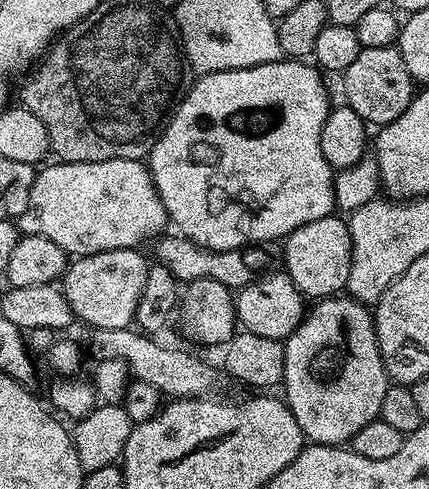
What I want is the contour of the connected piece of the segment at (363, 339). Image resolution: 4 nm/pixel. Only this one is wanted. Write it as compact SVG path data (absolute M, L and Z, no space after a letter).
M332 296L325 298L314 303L315 306L310 307L309 313L304 317L303 323L293 331L283 342L283 351L285 352L285 372L283 373L283 381L281 383L282 389L287 389L285 393L285 401L287 407L293 412L293 416L297 420L297 424L301 428L304 439L308 443L317 446L343 446L350 443L351 437L357 432L361 432L361 428L365 428L365 424L374 422L379 417L381 412L381 399L385 397L389 385L389 379L387 377L387 369L383 363L383 357L379 351L379 345L377 344L377 336L375 335L375 319L372 311L368 309L362 302L355 301L350 296Z

